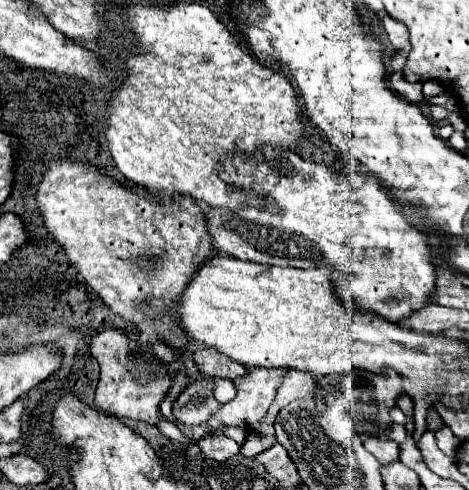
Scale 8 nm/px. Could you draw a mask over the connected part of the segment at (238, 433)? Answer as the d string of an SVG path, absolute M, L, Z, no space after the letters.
M228 427L214 431L213 435L225 435L225 437L231 437L233 441L237 441L237 443L241 445L243 439L245 439L245 435L247 435L247 431L239 427Z

